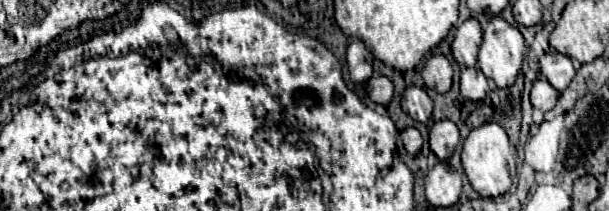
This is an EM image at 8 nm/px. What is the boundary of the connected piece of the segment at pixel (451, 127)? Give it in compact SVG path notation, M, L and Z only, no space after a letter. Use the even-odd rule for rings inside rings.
M448 119L436 121L434 127L430 129L430 149L436 153L440 161L448 161L458 143L460 143L460 133L452 121Z

